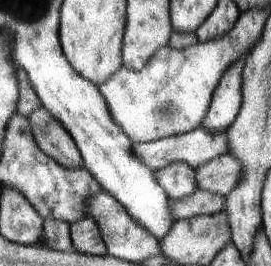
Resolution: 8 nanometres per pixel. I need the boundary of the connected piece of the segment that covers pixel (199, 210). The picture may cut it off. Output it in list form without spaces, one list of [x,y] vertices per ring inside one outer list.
[[[199,189],[183,201],[172,200],[172,214],[178,220],[197,216],[212,216],[226,209],[226,197]]]

